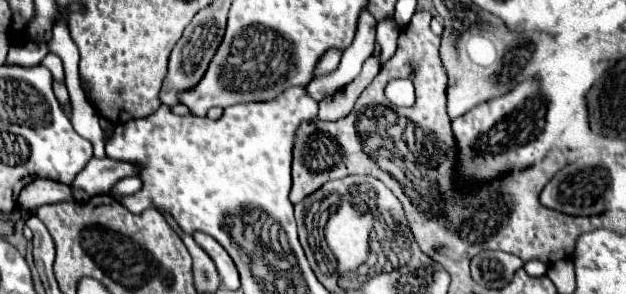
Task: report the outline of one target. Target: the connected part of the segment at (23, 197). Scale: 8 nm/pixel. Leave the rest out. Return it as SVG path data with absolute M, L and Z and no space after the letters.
M37 178L29 186L25 186L25 190L21 190L19 206L25 210L31 210L31 208L39 208L39 206L49 204L49 202L65 200L65 198L73 198L67 184Z

